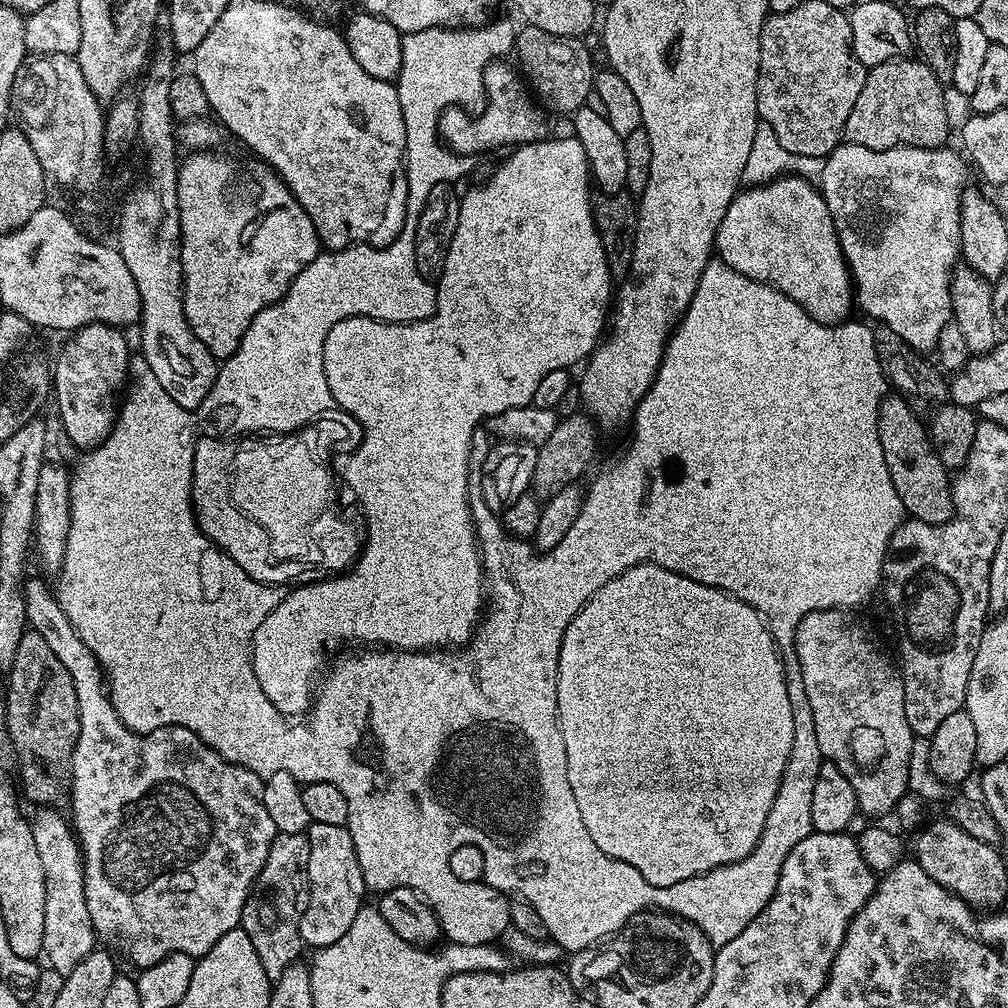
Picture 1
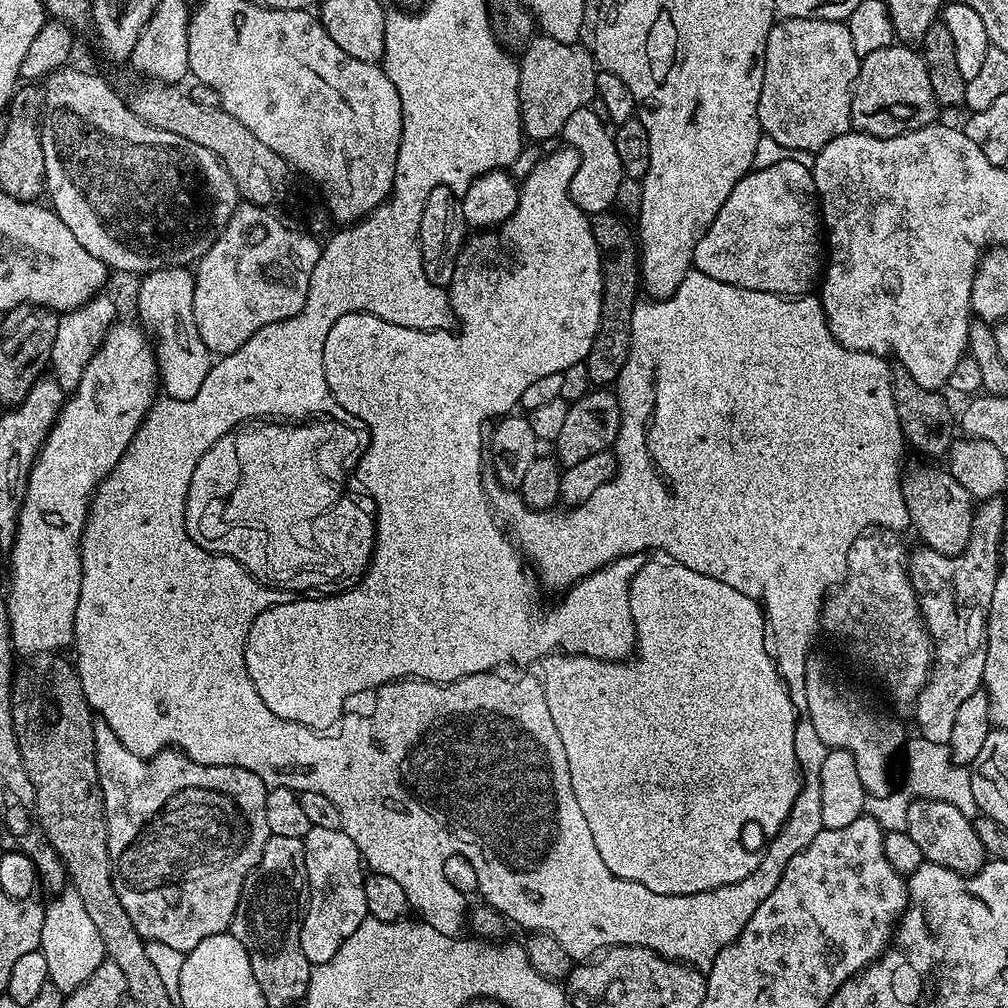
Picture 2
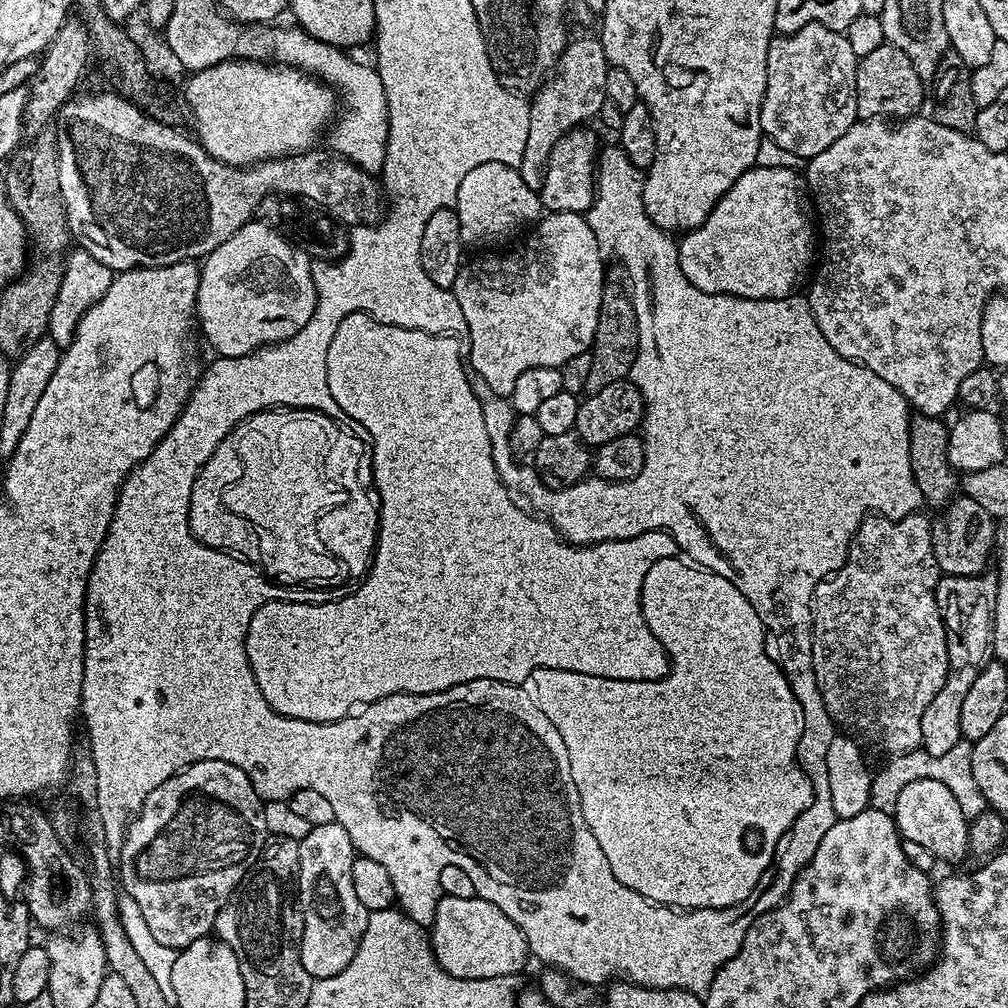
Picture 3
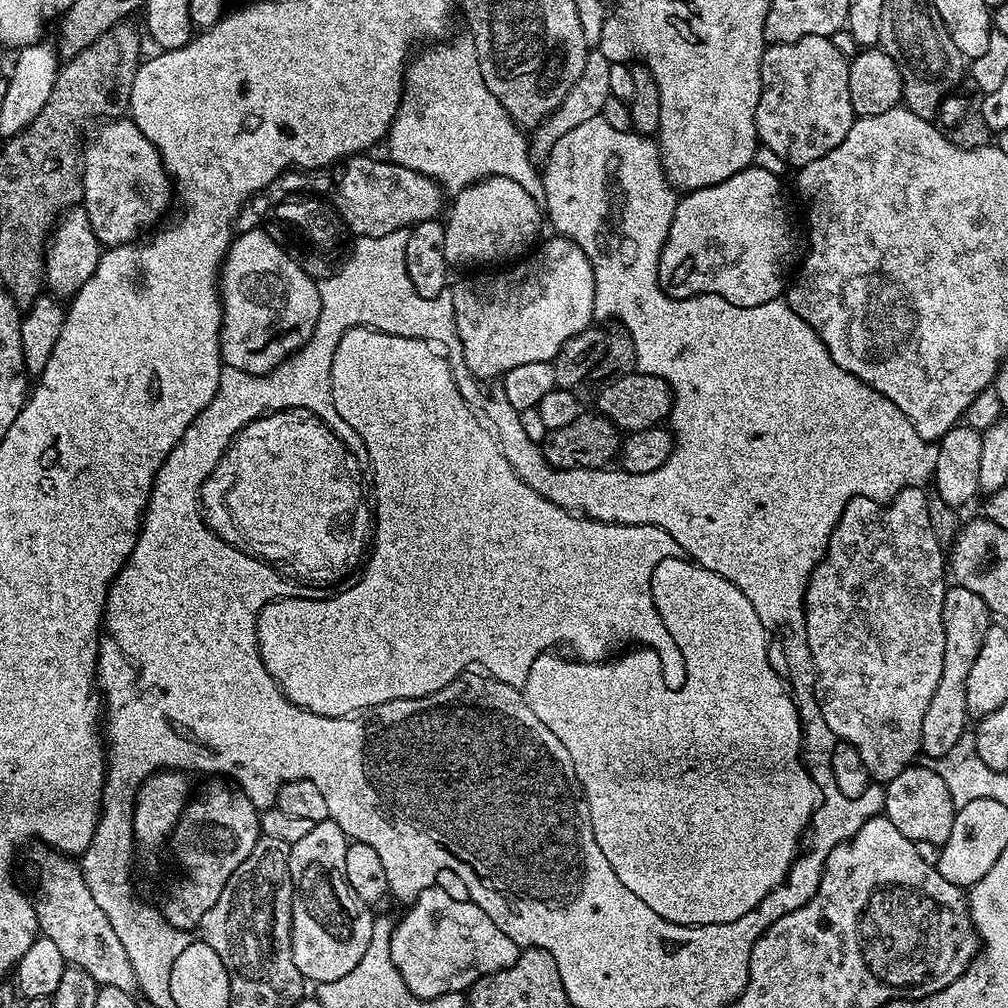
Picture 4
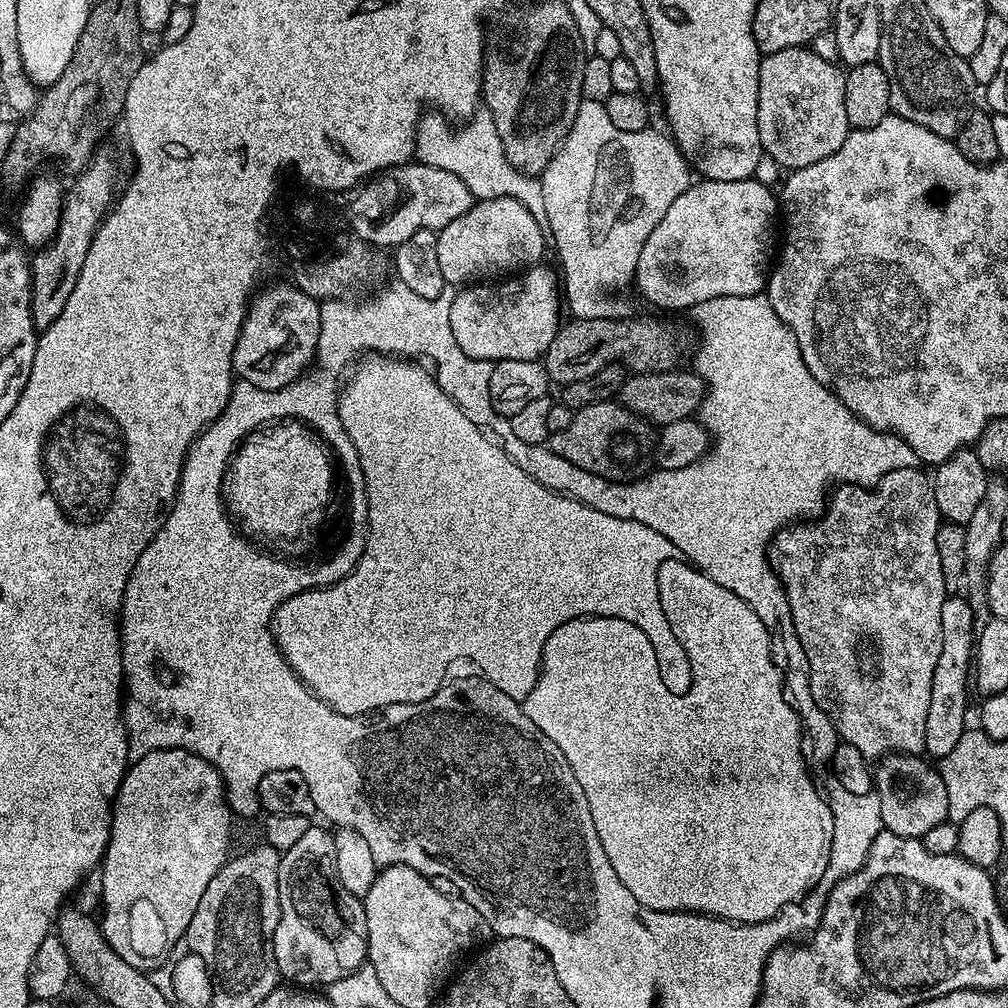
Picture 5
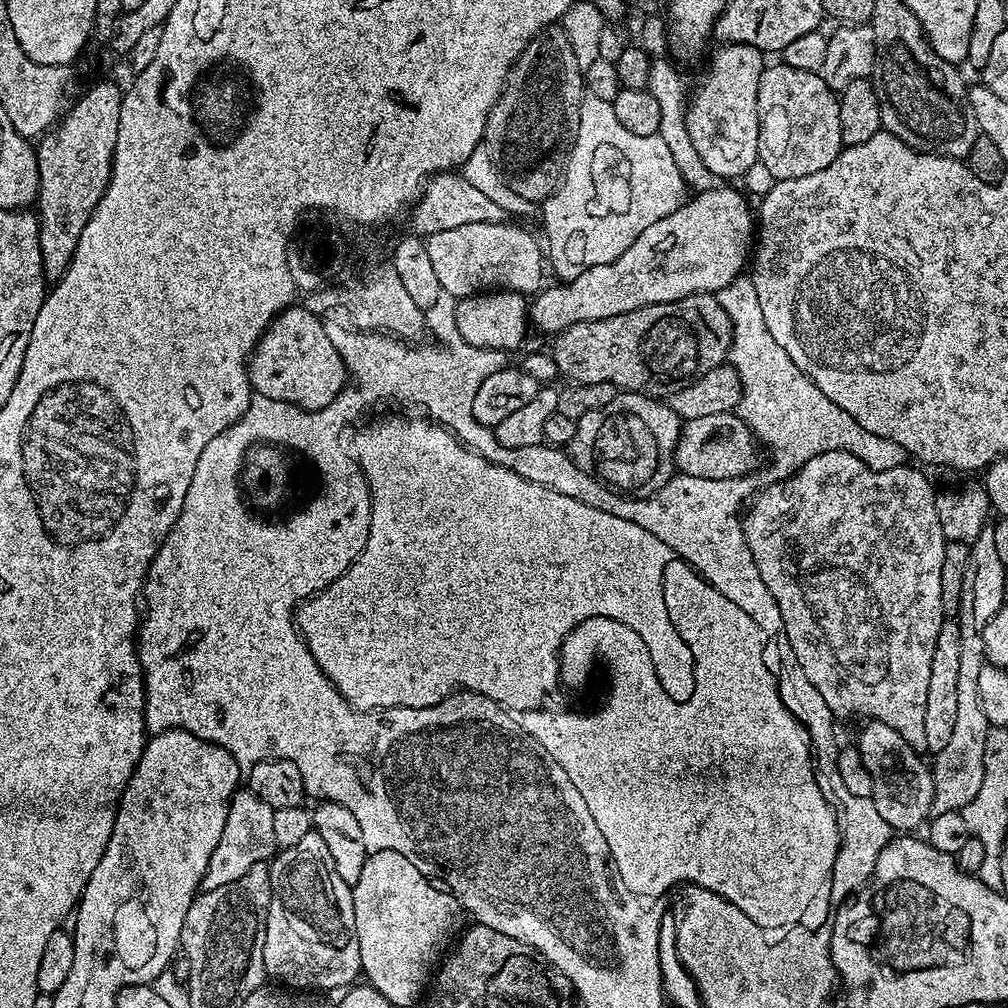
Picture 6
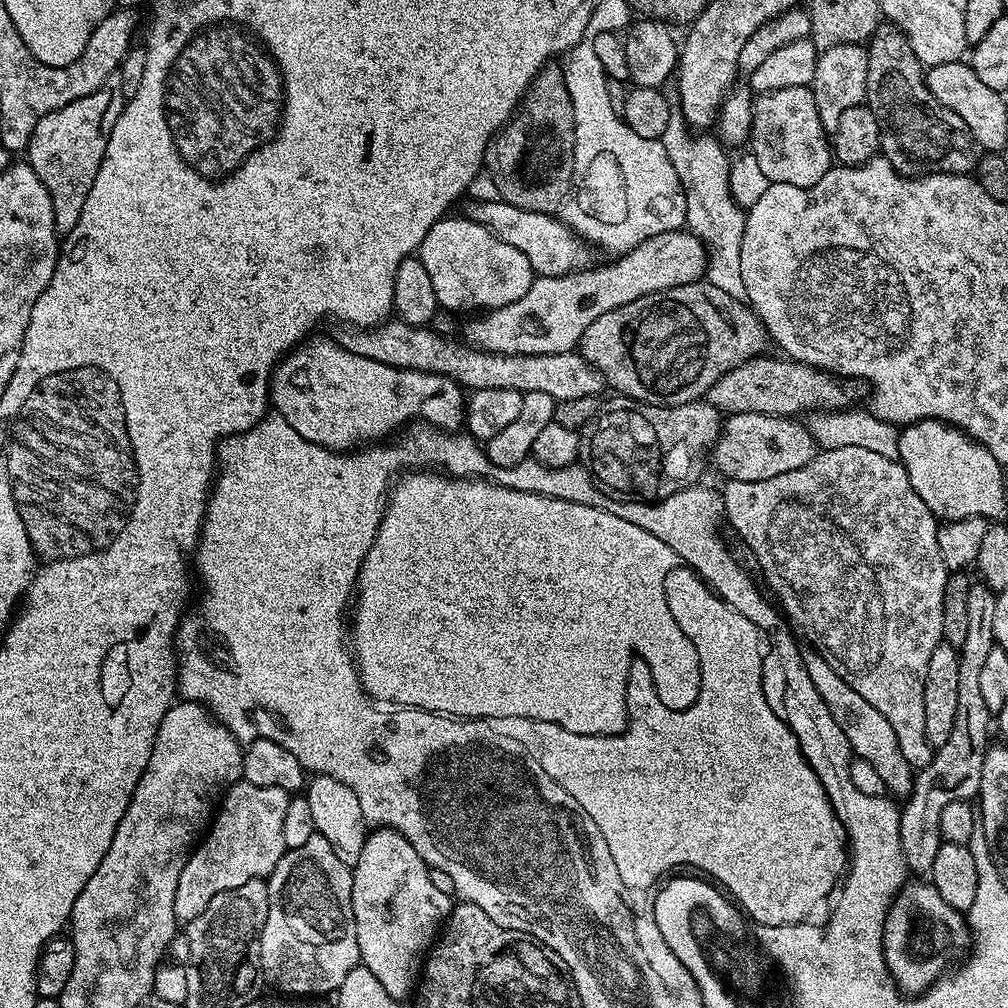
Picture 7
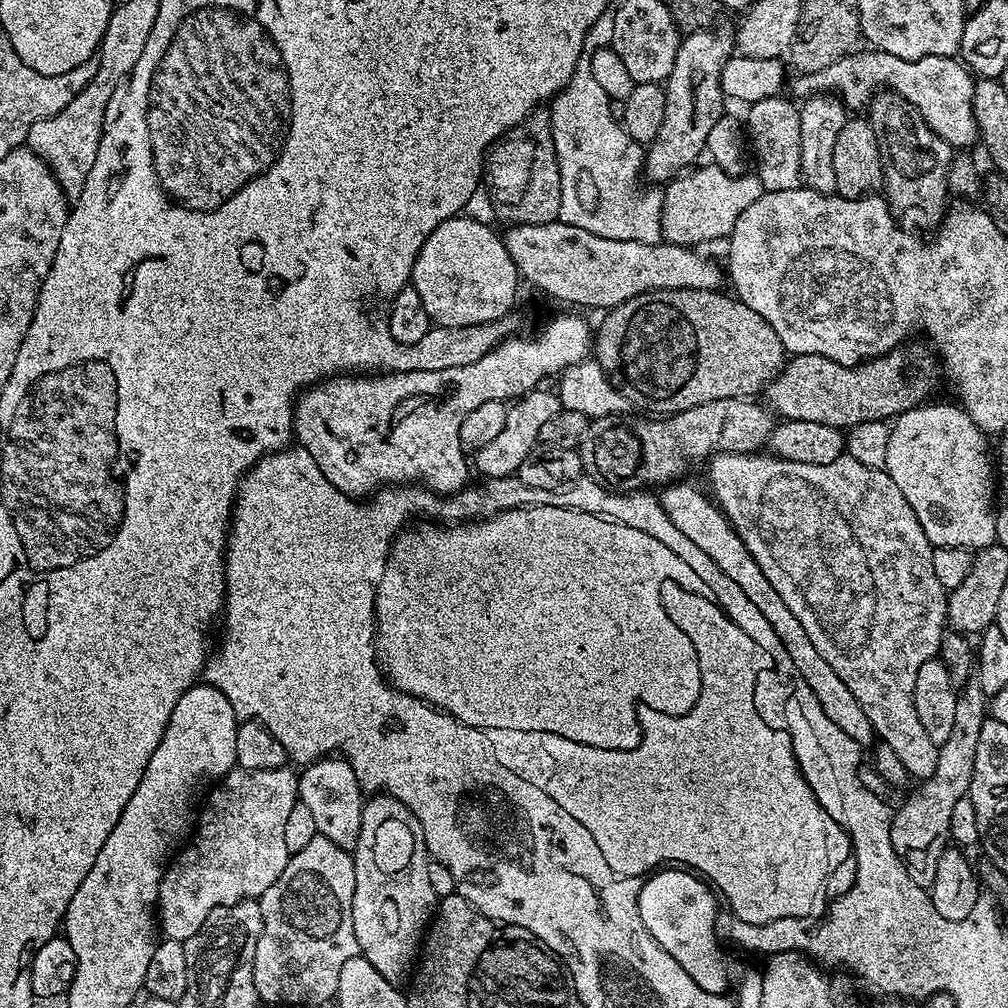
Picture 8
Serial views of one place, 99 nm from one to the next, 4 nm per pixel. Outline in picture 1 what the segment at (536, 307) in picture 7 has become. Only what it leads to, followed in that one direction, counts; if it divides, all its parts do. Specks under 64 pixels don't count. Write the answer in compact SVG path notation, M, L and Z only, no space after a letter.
M800 174L780 176L768 184L748 186L737 192L726 210L726 218L722 218L716 231L714 252L723 264L730 266L738 274L757 280L759 284L770 284L783 296L789 296L819 324L842 324L851 317L848 315L852 308L854 312L852 274L842 254L834 218L826 206L824 195L813 181L811 184L802 177Z

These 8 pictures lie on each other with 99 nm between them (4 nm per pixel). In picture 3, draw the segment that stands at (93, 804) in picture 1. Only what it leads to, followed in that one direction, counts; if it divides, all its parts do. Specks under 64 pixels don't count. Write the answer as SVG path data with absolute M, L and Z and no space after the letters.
M221 760L194 762L189 768L175 772L169 780L162 782L162 786L158 786L158 790L154 790L148 795L139 812L128 823L124 841L118 850L118 884L123 895L134 898L134 902L138 902L138 910L142 910L142 918L146 918L146 926L150 926L154 938L158 938L158 942L162 942L162 946L170 946L179 950L190 942L205 939L215 929L216 919L222 906L226 906L230 894L234 894L234 890L240 885L242 878L252 869L254 862L260 856L264 841L270 835L266 826L264 806L265 801L261 800L260 795L254 790L247 774L238 770L238 766L230 766L230 762Z

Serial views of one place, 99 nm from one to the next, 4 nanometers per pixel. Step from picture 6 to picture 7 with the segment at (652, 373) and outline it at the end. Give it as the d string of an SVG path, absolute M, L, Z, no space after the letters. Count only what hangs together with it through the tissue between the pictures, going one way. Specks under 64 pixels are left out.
M701 278L693 284L634 298L634 302L618 306L618 310L594 318L582 334L578 351L581 358L600 373L605 385L621 397L641 400L644 404L693 404L707 397L710 386L722 374L761 355L765 351L764 340L764 323L744 300L726 294L719 283Z

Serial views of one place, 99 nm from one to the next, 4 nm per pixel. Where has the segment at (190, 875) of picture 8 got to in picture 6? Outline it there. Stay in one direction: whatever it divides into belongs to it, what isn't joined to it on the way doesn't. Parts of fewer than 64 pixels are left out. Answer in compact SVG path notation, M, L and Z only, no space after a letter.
M247 790L237 791L229 803L229 814L226 816L225 830L222 838L210 854L210 862L205 876L201 880L200 892L218 890L218 886L226 886L234 882L234 878L242 878L246 870L255 864L263 864L275 857L278 849L274 842L274 814L276 809L270 807L262 798Z

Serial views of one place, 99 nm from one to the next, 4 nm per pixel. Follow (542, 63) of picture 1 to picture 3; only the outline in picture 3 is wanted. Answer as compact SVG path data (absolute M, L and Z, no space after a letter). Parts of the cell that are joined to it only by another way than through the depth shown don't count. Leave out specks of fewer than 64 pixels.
M597 37L569 41L556 67L557 78L551 77L531 97L528 111L526 145L519 166L520 177L529 188L539 191L552 148L564 134L588 119L595 119L607 100L606 74L610 65L605 48Z

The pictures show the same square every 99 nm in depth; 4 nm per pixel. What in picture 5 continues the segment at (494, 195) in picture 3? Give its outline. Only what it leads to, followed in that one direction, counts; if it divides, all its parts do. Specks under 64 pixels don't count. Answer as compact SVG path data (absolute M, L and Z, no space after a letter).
M512 197L476 200L462 218L436 233L438 266L448 286L471 286L489 278L504 278L541 263L546 254L542 230L530 210Z

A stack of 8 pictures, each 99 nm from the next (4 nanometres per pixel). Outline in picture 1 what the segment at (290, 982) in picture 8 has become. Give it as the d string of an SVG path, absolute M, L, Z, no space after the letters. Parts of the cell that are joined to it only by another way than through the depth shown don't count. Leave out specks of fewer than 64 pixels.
M311 823L306 835L310 842L310 862L306 903L300 914L300 938L307 947L309 944L312 950L319 950L337 942L350 929L360 908L366 904L366 889L354 838L347 827Z

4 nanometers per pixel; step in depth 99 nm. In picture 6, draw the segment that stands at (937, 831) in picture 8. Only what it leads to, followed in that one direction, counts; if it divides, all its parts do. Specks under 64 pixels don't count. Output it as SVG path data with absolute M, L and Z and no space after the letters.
M986 526L982 534L978 534L978 538L974 538L974 542L968 545L968 549L970 559L966 561L966 575L962 581L962 598L958 613L962 642L961 658L958 661L958 711L951 737L946 741L946 746L942 746L942 750L934 753L934 759L930 764L934 780L933 813L959 812L978 794L978 790L982 787L983 751L990 727L982 710L982 701L978 699L978 677L986 662L982 634L990 618L994 618L994 614L998 614L998 610L1006 603L1004 596L1006 566L1002 558L998 558L994 530L991 526Z

